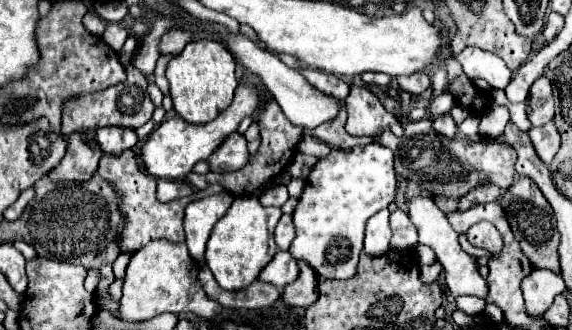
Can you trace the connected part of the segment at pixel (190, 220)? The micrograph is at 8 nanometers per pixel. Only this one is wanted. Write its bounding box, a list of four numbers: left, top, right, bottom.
[185,192,233,264]

